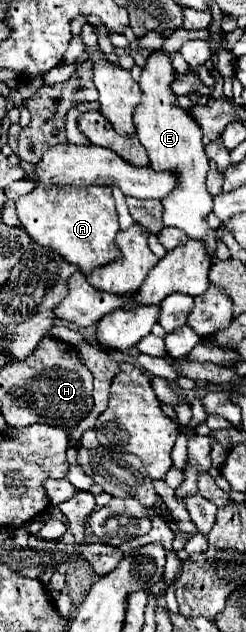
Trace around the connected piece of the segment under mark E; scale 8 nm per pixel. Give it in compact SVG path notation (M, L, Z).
M153 50L139 78L143 98L141 98L141 104L133 112L135 132L137 132L139 142L145 146L149 154L149 166L153 170L157 172L175 170L177 172L177 188L161 200L165 208L163 210L165 226L177 226L189 238L205 240L209 252L215 254L213 230L205 222L205 216L213 208L211 194L205 188L209 158L205 156L205 150L203 150L201 126L197 124L197 120L193 120L193 116L189 116L189 110L175 104L177 94L171 90L173 82L175 82L175 68L171 64L171 54L167 50Z

